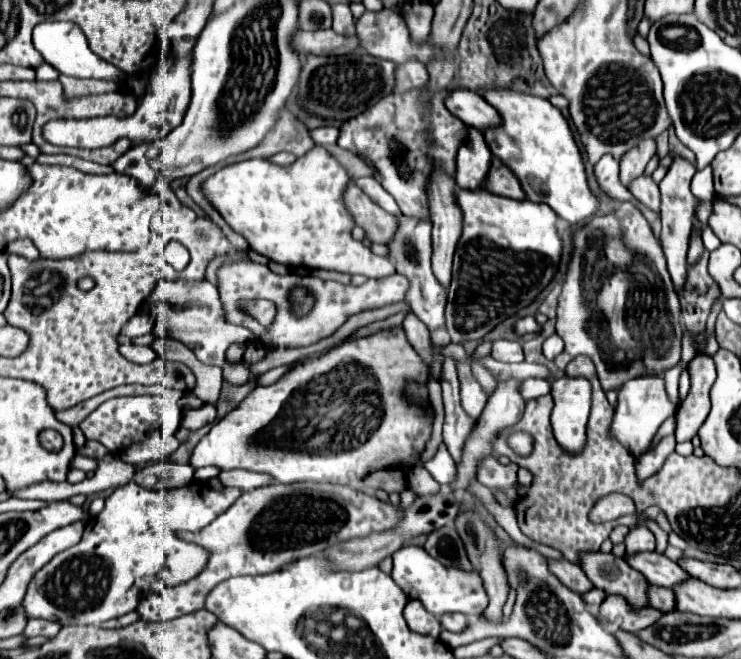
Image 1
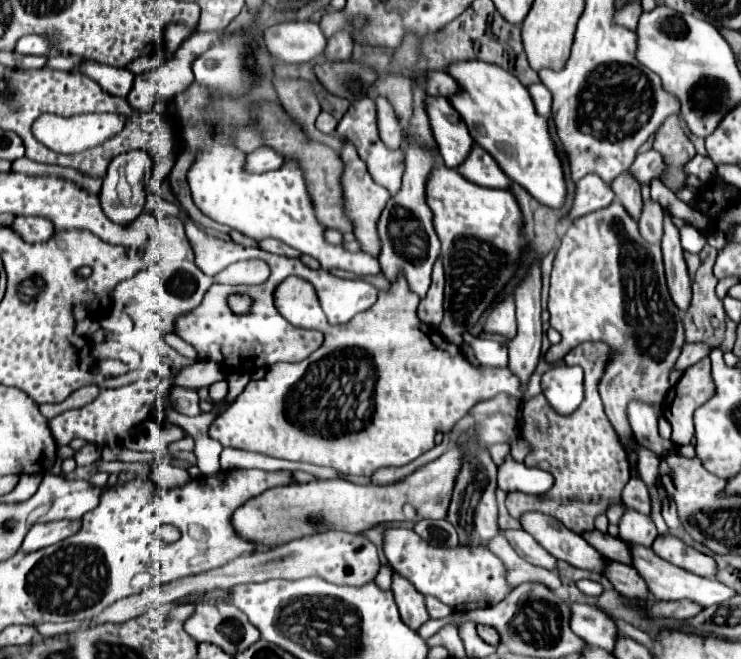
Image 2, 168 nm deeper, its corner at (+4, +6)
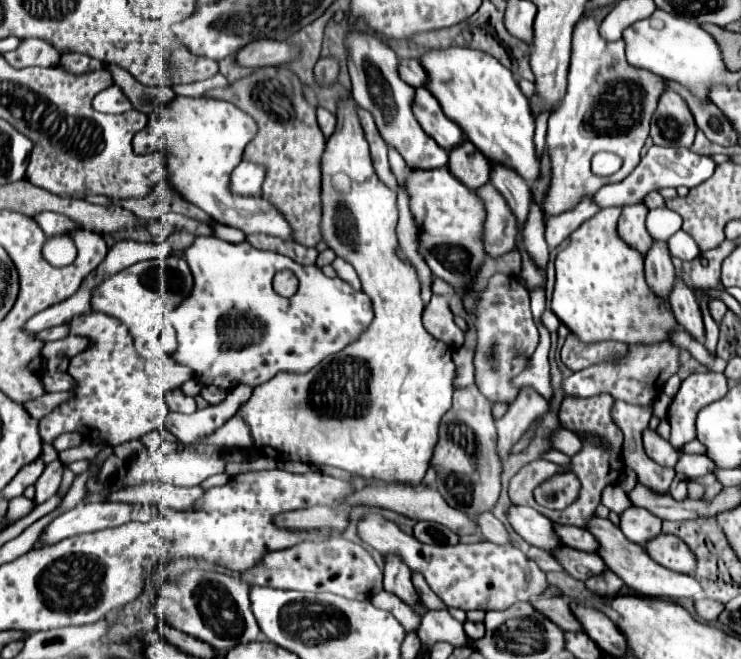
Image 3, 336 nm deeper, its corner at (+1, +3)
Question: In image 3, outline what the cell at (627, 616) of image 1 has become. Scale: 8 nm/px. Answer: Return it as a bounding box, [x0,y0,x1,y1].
[695,599,723,623]

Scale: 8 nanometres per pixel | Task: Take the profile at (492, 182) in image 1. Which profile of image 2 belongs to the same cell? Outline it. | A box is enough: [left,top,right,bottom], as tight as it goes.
[458,144,512,190]

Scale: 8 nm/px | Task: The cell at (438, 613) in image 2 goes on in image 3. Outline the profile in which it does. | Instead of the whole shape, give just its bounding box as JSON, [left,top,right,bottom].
[413,575,447,609]

